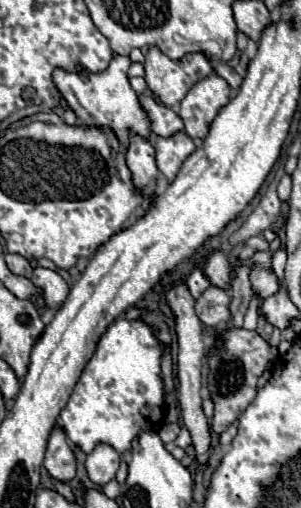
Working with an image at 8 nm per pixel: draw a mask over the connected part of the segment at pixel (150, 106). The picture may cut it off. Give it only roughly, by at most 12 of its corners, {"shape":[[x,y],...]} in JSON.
{"shape":[[139,96],[153,132],[169,138],[185,132],[175,110],[155,98]]}

